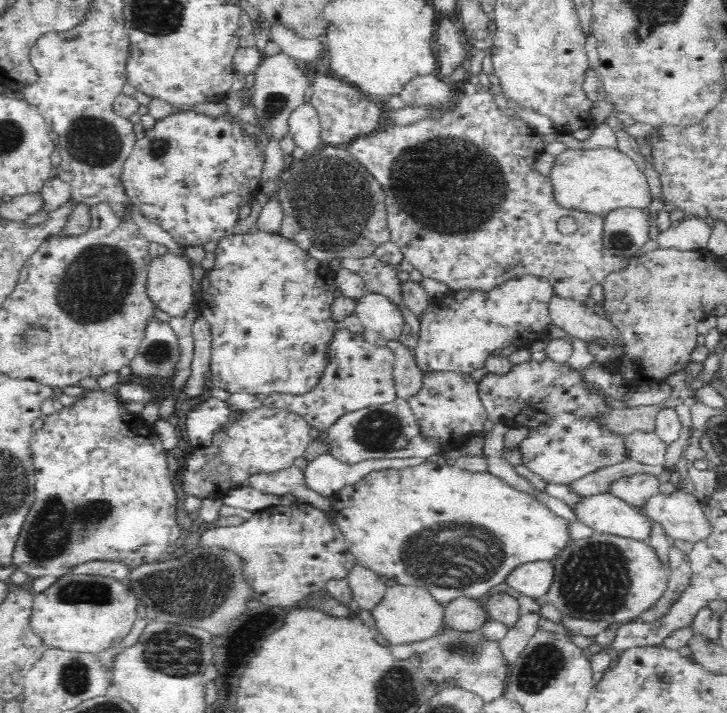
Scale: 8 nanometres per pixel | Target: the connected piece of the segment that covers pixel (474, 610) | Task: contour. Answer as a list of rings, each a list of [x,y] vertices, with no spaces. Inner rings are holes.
[[[458,594],[444,604],[442,620],[456,630],[465,631],[482,627],[487,620],[487,614],[478,604],[478,600]]]

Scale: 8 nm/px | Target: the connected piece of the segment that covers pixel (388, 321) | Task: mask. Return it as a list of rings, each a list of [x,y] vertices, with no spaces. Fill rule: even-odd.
[[[365,292],[358,297],[358,304],[352,314],[356,314],[364,326],[362,336],[372,345],[385,346],[390,340],[398,340],[402,317],[400,311],[381,294]],[[376,338],[382,338],[380,344]]]

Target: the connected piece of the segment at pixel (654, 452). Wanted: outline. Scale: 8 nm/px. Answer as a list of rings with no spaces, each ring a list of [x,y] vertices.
[[[633,430],[625,437],[625,449],[630,460],[648,466],[662,466],[667,444],[655,432]]]

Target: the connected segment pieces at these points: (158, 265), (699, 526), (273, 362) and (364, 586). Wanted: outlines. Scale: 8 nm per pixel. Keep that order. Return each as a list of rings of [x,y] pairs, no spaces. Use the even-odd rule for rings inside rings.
[[[164,252],[150,258],[147,268],[148,296],[170,316],[183,316],[193,307],[191,264],[183,255]]]
[[[678,489],[670,494],[658,492],[646,498],[640,511],[651,523],[660,524],[670,540],[693,543],[702,540],[710,532],[701,501],[691,493]]]
[[[257,227],[256,230],[248,232],[230,233],[228,236],[219,238],[214,248],[214,264],[212,268],[206,271],[206,289],[204,308],[199,311],[201,318],[207,324],[209,332],[209,367],[210,380],[214,386],[224,388],[231,393],[246,392],[246,394],[292,394],[303,395],[318,386],[324,371],[328,364],[328,350],[330,343],[334,340],[336,332],[340,330],[341,322],[334,318],[332,306],[336,298],[336,279],[335,273],[326,265],[326,262],[313,258],[312,254],[304,250],[294,239],[281,235],[279,232],[262,230]]]
[[[356,562],[350,565],[344,577],[352,592],[354,609],[371,611],[386,594],[388,584],[381,582],[373,570]]]

